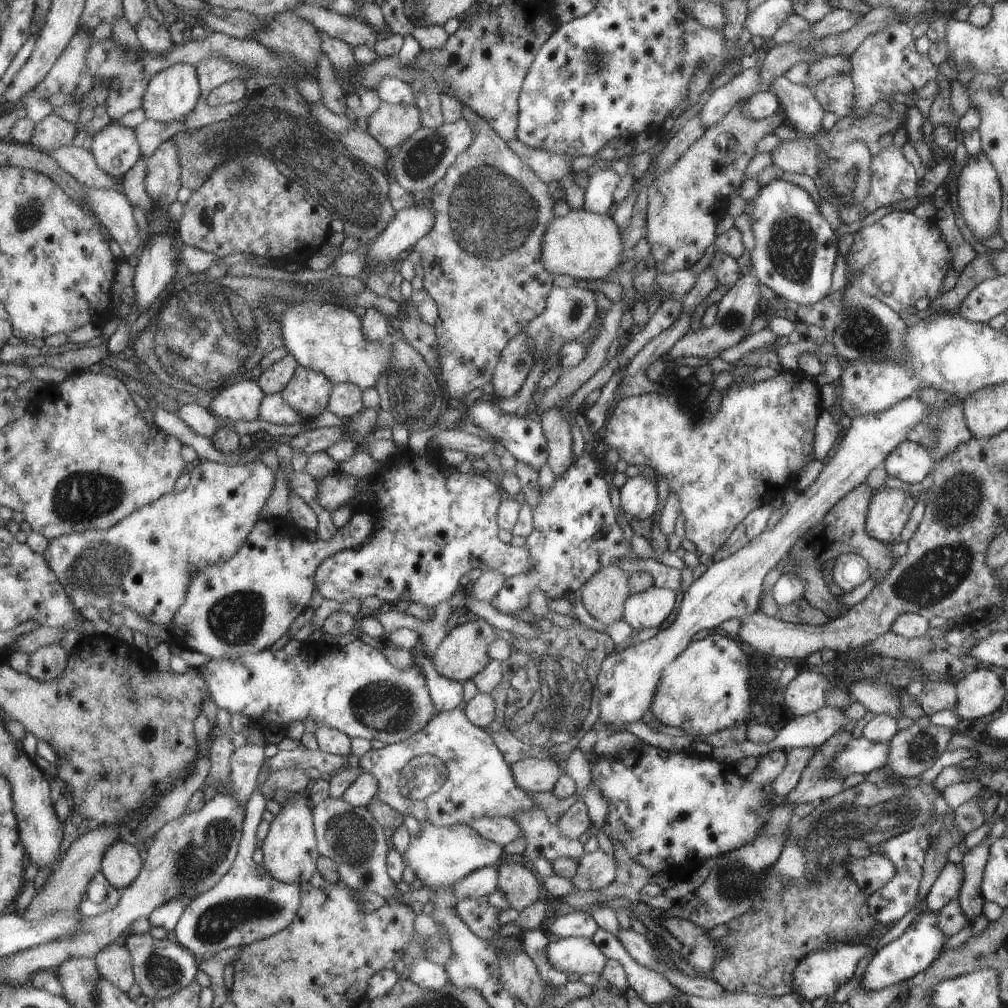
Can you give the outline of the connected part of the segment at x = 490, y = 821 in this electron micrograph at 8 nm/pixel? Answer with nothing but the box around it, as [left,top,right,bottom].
[468,817,523,847]

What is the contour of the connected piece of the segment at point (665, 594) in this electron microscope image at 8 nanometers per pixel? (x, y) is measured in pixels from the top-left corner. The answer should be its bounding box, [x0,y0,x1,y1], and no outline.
[623,585,677,631]

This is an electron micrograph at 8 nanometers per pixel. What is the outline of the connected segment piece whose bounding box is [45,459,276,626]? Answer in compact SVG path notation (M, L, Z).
M261 459L251 463L227 465L214 461L200 462L189 472L190 484L182 491L152 501L118 525L106 530L77 532L54 539L45 557L59 574L75 605L82 610L95 606L102 612L112 604L123 604L157 625L167 625L184 604L187 588L197 571L230 560L255 528L260 511L274 490L274 472Z

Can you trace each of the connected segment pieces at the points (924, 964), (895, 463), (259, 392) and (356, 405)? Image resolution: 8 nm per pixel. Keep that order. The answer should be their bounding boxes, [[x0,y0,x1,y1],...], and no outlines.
[[860,911,947,992],[883,438,935,488],[209,378,264,421],[326,383,364,419]]

